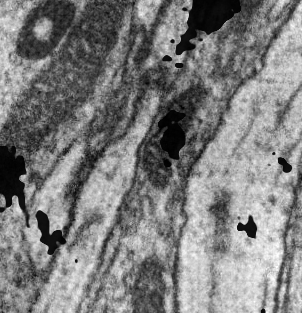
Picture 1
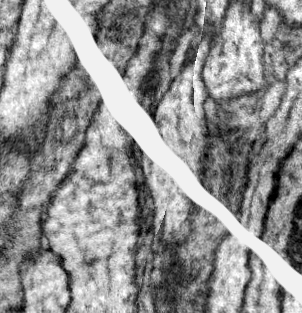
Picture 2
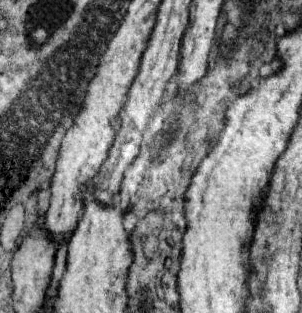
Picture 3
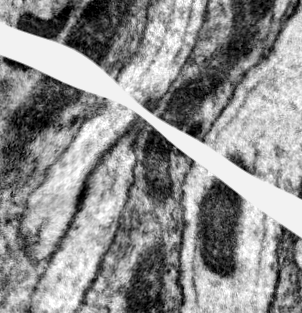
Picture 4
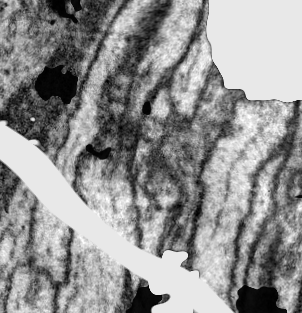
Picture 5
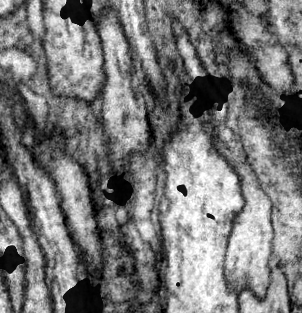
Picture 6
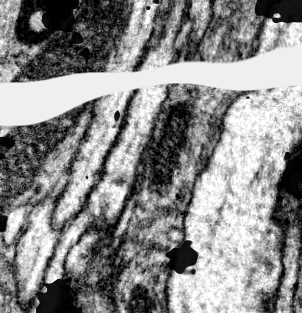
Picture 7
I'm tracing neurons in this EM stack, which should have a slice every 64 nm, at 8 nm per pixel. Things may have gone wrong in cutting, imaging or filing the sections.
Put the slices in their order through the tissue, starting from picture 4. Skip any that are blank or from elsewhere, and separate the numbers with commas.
4, 1, 7, 3, 5, 6, 2

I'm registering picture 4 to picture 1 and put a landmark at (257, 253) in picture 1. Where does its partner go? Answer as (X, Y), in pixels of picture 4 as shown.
(249, 264)

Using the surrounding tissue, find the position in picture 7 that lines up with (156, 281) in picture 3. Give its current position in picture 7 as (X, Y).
(149, 291)

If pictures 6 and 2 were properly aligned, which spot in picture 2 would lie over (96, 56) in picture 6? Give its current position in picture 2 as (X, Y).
(219, 42)

